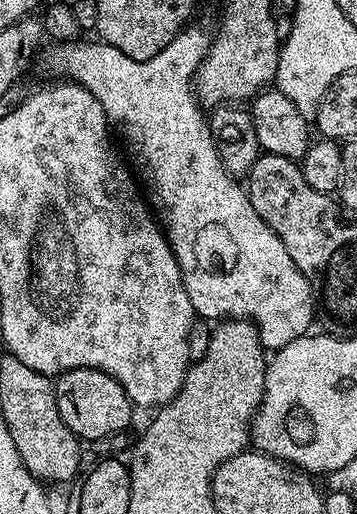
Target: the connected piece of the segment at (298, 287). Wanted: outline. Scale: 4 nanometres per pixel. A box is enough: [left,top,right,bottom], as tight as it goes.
[48,26,318,353]

